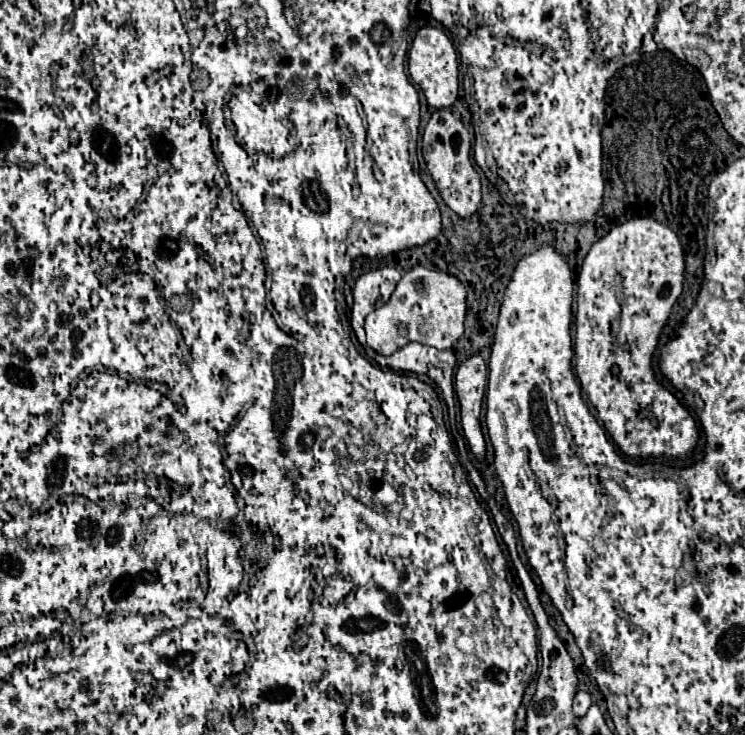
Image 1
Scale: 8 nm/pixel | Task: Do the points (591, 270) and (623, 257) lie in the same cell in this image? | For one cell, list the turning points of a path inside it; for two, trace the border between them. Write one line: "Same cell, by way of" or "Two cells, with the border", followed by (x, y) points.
Same cell, by way of (606, 256)

